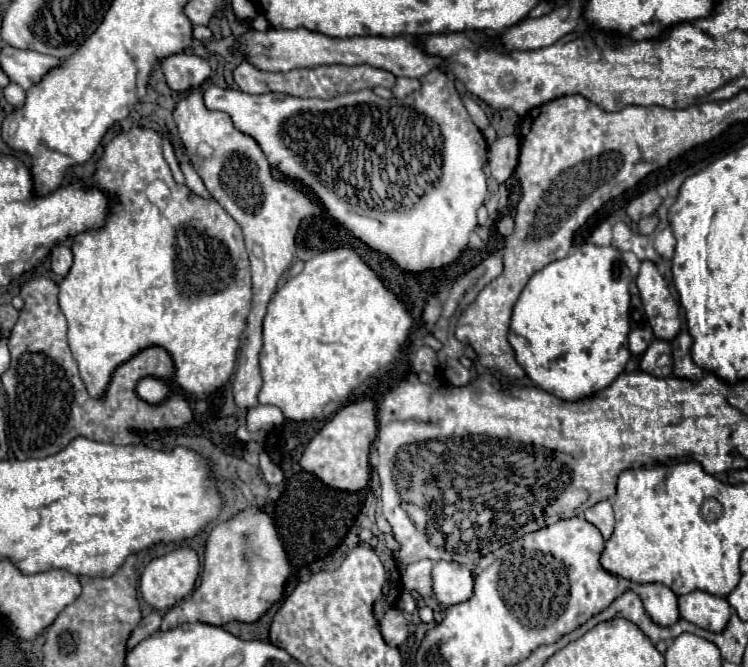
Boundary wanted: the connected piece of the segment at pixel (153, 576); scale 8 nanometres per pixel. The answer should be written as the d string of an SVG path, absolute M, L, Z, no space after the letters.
M186 545L178 547L176 551L170 551L162 557L156 557L146 565L146 569L140 577L140 593L148 605L152 605L158 611L166 611L166 609L174 607L180 599L184 599L186 595L192 593L198 571L200 571L200 561L198 561L196 551Z

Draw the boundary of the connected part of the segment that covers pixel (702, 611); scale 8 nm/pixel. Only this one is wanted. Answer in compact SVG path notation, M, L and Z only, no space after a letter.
M694 591L686 597L678 597L680 617L714 633L722 633L732 617L732 609L726 599L708 595L704 591Z

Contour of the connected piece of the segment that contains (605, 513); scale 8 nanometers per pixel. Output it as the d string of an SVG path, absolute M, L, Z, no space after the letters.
M600 501L594 507L586 509L586 521L592 523L594 527L598 527L598 531L602 533L604 541L610 539L612 529L614 529L614 513L612 513L612 505L610 501Z

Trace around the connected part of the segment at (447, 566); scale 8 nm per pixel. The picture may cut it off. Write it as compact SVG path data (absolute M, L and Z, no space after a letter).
M438 561L434 563L432 579L434 579L434 597L444 607L468 601L474 595L474 579L470 569L464 565Z

